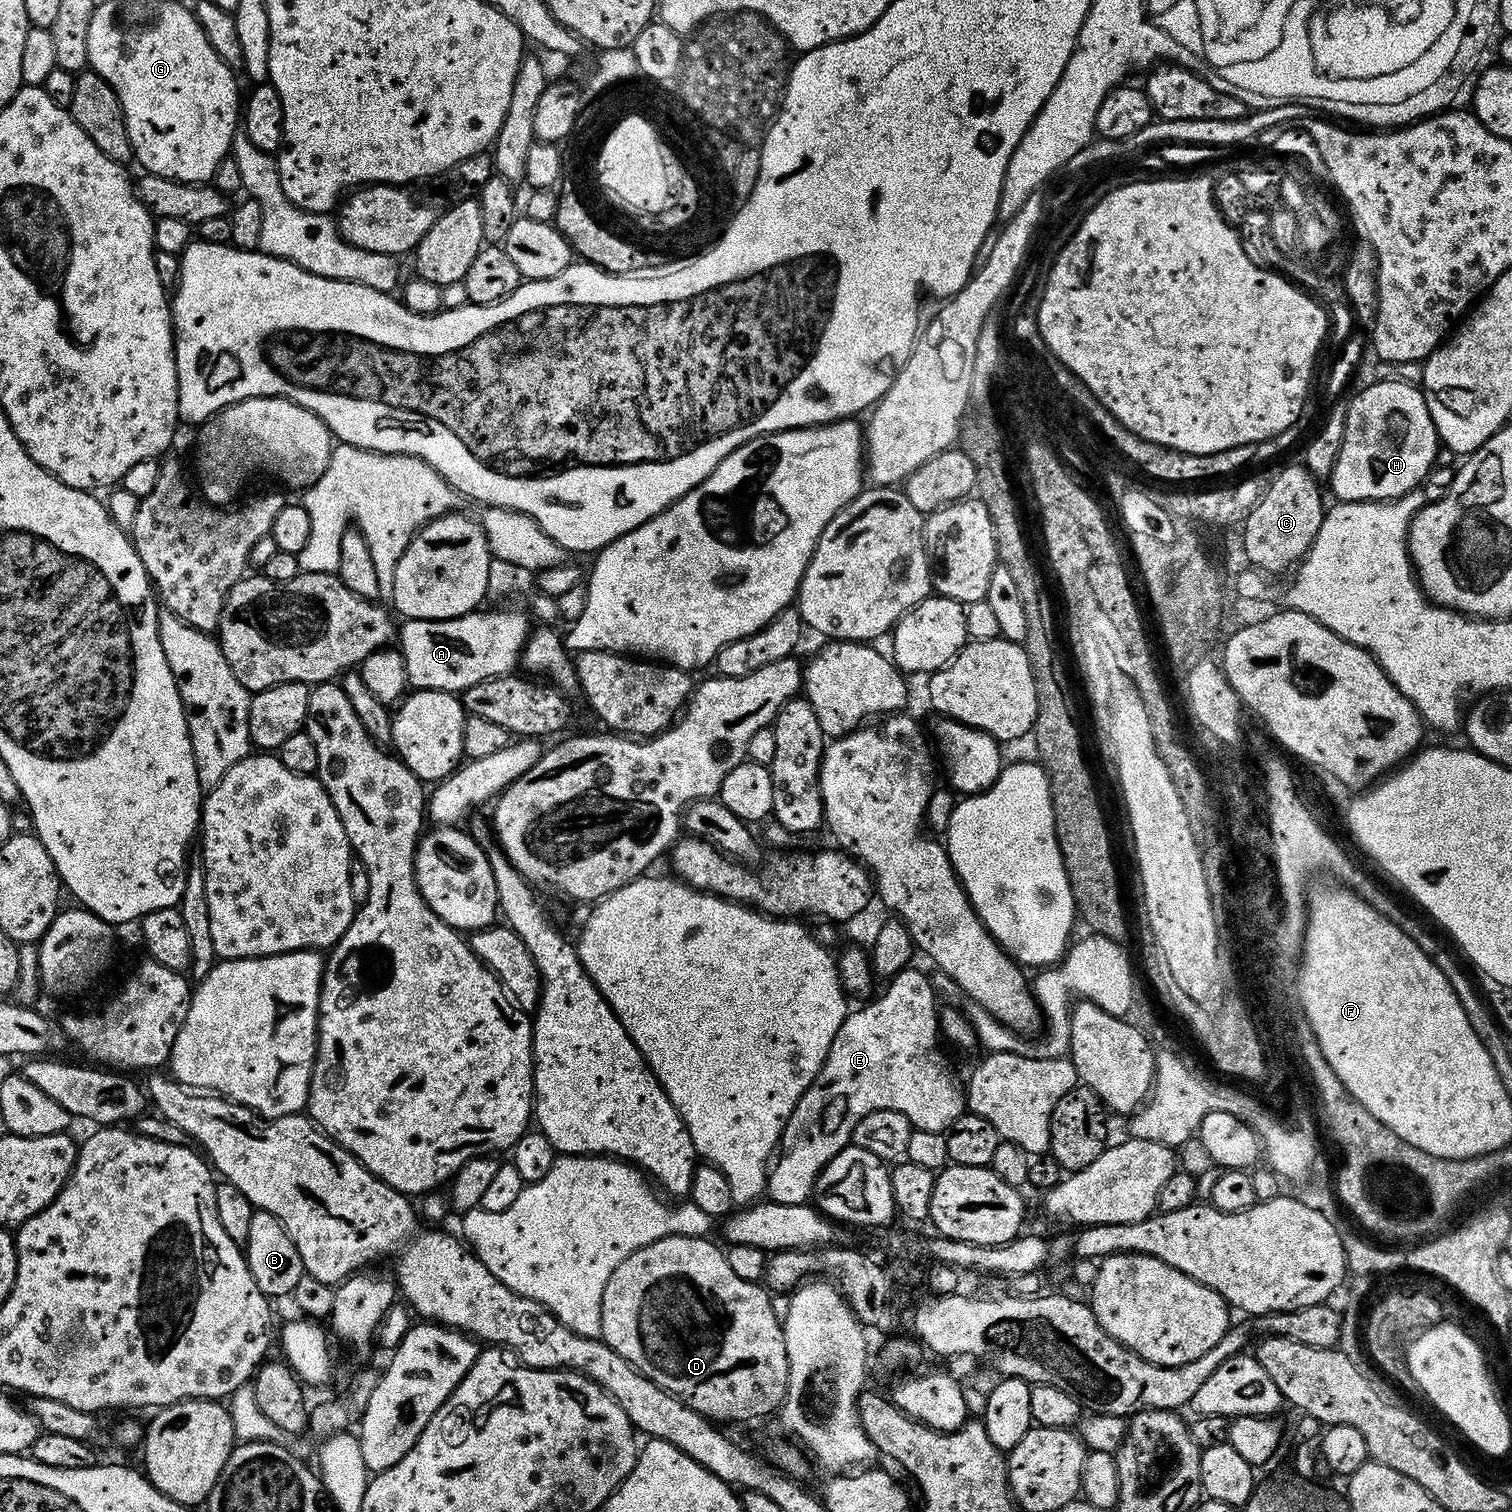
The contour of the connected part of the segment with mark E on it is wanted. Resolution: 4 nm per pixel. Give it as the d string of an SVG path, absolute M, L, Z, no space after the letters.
M909 966L903 968L902 971L899 971L898 974L891 977L891 980L887 984L889 984L889 986L880 998L858 1010L853 1009L843 1020L842 1026L839 1027L838 1033L835 1034L834 1040L831 1042L830 1050L827 1051L826 1058L823 1060L822 1068L820 1068L818 1074L815 1076L814 1082L803 1092L802 1098L795 1104L794 1110L791 1111L790 1118L787 1120L787 1124L783 1128L783 1134L780 1137L775 1162L765 1181L765 1195L771 1203L778 1205L807 1203L813 1197L816 1180L825 1165L828 1161L834 1159L838 1153L845 1151L845 1148L851 1141L854 1126L856 1126L857 1122L861 1121L866 1114L870 1114L876 1109L897 1110L898 1113L906 1114L913 1129L934 1130L935 1132L943 1133L965 1113L965 1091L961 1083L959 1086L955 1076L952 1075L947 1058L938 1048L938 1042L940 1043L940 1010L939 1007L936 1008L936 994L929 978L922 971L916 969L916 966Z

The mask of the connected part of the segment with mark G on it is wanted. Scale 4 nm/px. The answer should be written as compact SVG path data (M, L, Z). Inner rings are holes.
M173 2L169 8L164 8L159 26L143 38L137 38L119 32L115 22L108 20L108 11L103 6L97 7L87 31L86 50L87 67L106 78L114 94L118 94L118 102L122 102L135 163L140 163L145 173L153 172L187 184L211 181L218 170L218 162L229 155L232 135L238 131L242 96L236 93L237 73L228 68L222 58L218 58L214 46L210 46L202 26L196 20L195 11Z

